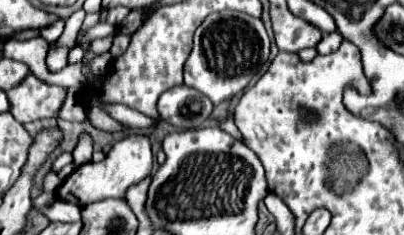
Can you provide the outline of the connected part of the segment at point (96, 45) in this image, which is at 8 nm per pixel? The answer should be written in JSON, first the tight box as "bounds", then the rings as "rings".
{"bounds":[90,35,114,53],"rings":[[[108,35],[108,37],[102,37],[102,39],[98,39],[98,41],[92,41],[92,45],[90,45],[90,51],[92,53],[106,53],[106,51],[110,51],[110,47],[112,47],[112,41],[114,41],[114,35]]]}

